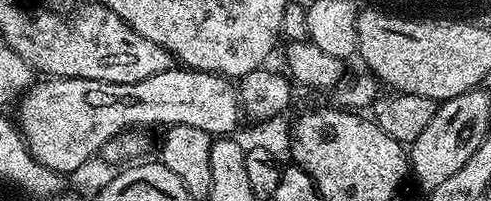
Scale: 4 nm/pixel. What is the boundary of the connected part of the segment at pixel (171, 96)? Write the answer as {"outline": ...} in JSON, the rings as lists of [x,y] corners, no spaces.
{"outline":[[[181,65],[131,83],[53,77],[42,82],[46,83],[35,82],[17,100],[16,126],[32,157],[59,173],[80,170],[112,137],[127,129],[192,125],[212,137],[230,137],[244,119],[238,89],[231,80],[212,71],[192,71]]]}

